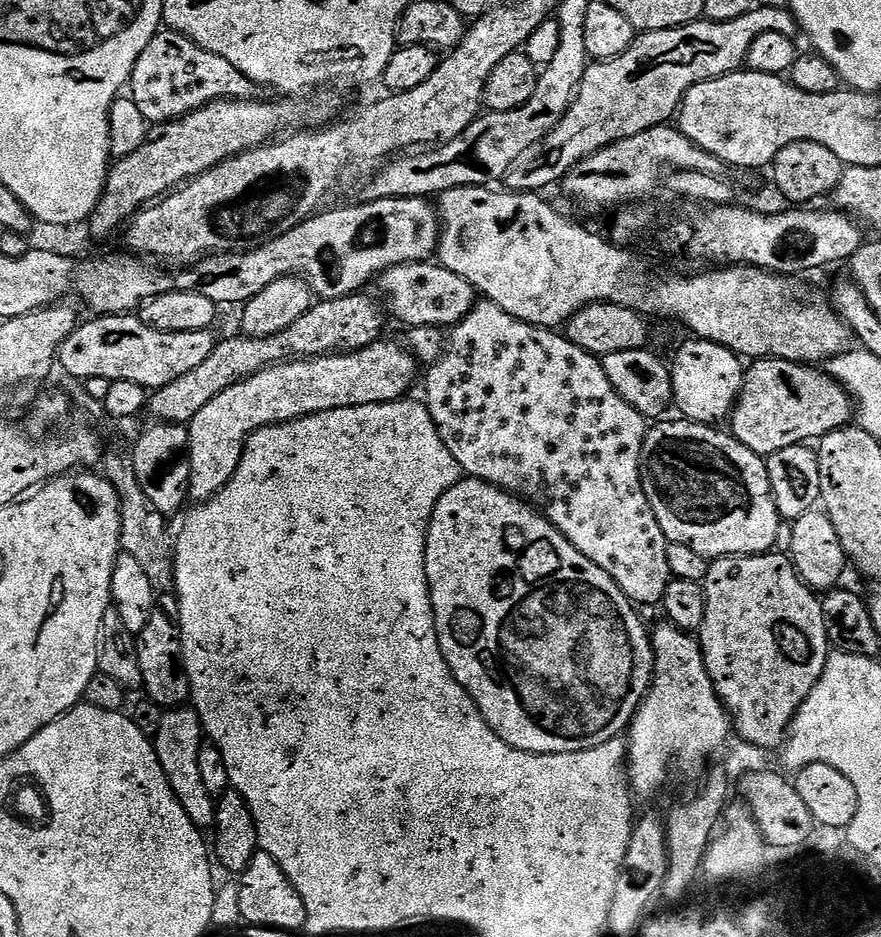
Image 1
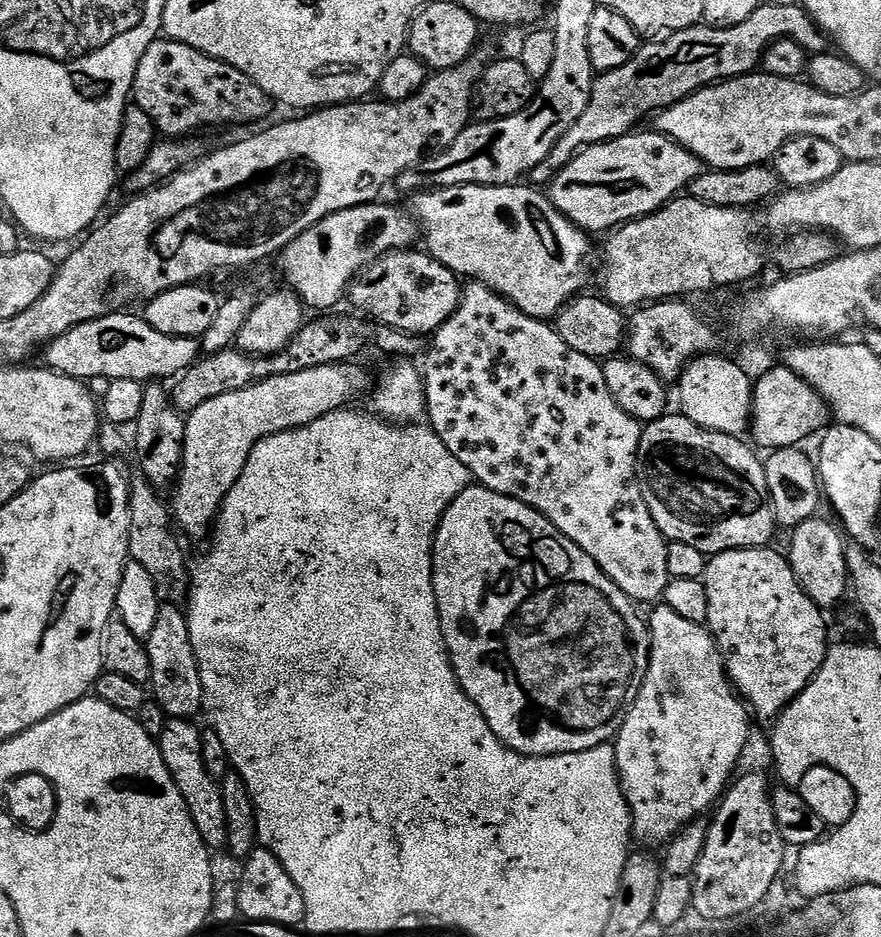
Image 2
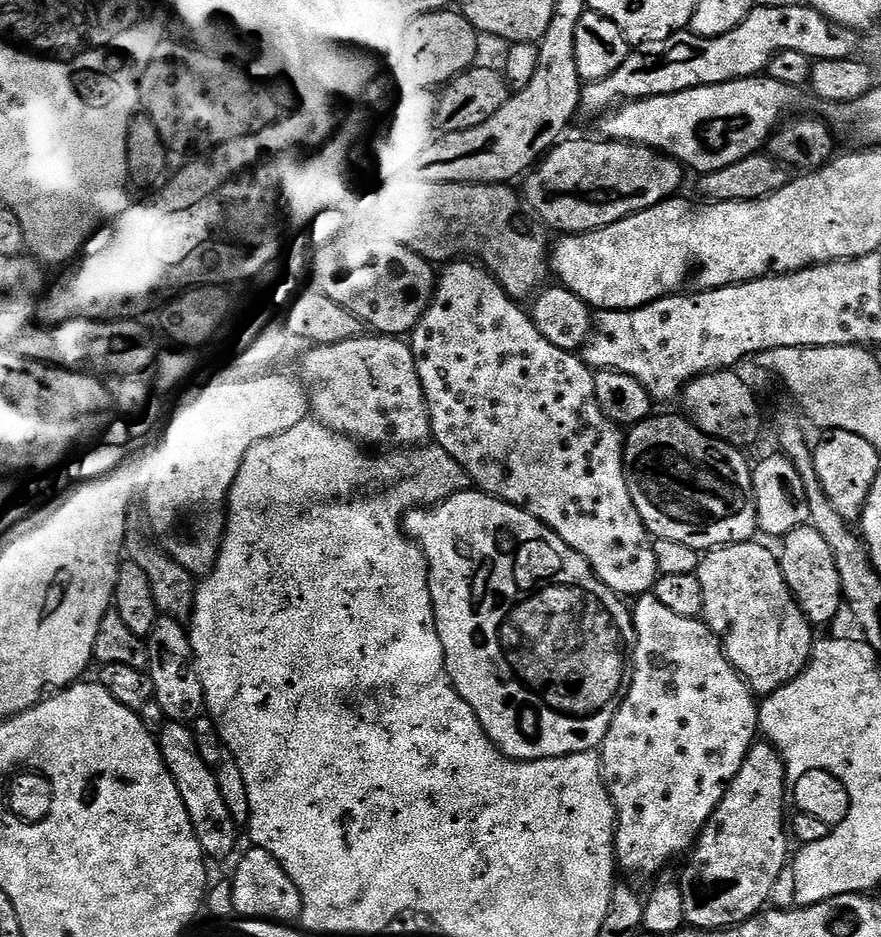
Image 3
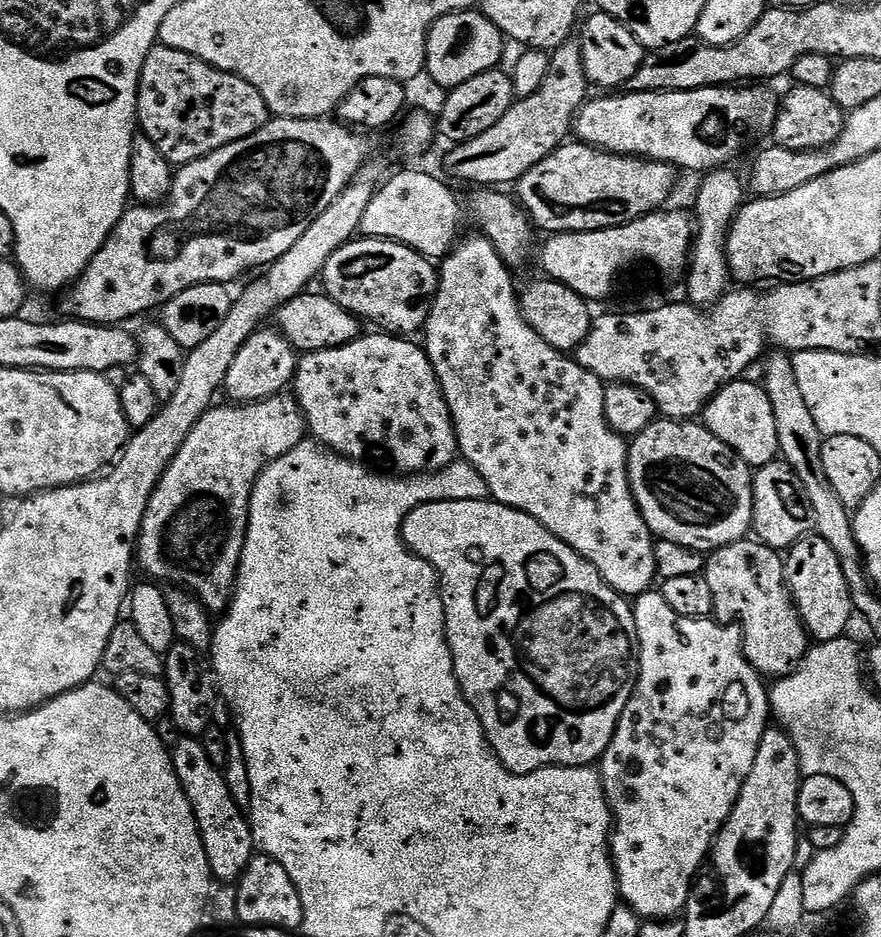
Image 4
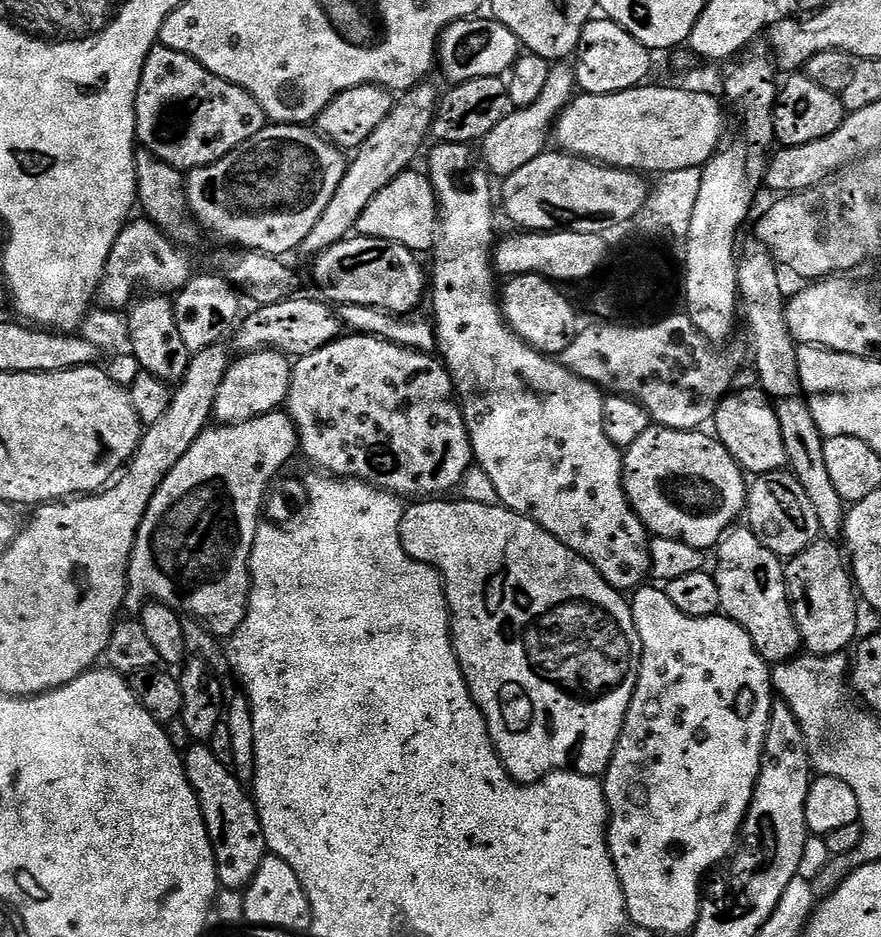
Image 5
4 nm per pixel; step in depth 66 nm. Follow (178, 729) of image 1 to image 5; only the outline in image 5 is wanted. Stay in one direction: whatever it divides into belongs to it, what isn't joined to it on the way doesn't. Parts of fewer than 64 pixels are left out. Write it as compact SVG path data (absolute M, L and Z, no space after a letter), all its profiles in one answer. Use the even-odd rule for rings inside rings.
M196 742L191 746L193 748L189 752L183 753L184 769L198 798L198 806L212 843L219 887L241 891L247 888L254 874L258 874L258 866L262 866L265 856L269 855L255 799L249 793L248 796L244 793L245 785L236 777L235 771L217 758L207 743Z

